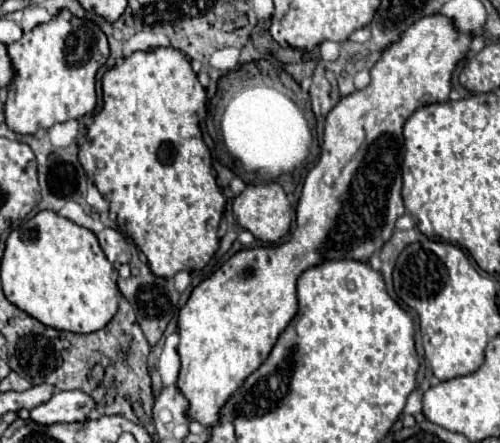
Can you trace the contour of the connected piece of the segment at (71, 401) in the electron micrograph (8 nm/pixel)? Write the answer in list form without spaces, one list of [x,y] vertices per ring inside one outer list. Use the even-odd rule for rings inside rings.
[[[81,390],[55,392],[51,400],[31,410],[31,420],[43,426],[51,426],[59,422],[81,422],[91,414],[93,408],[95,408],[95,402]]]

